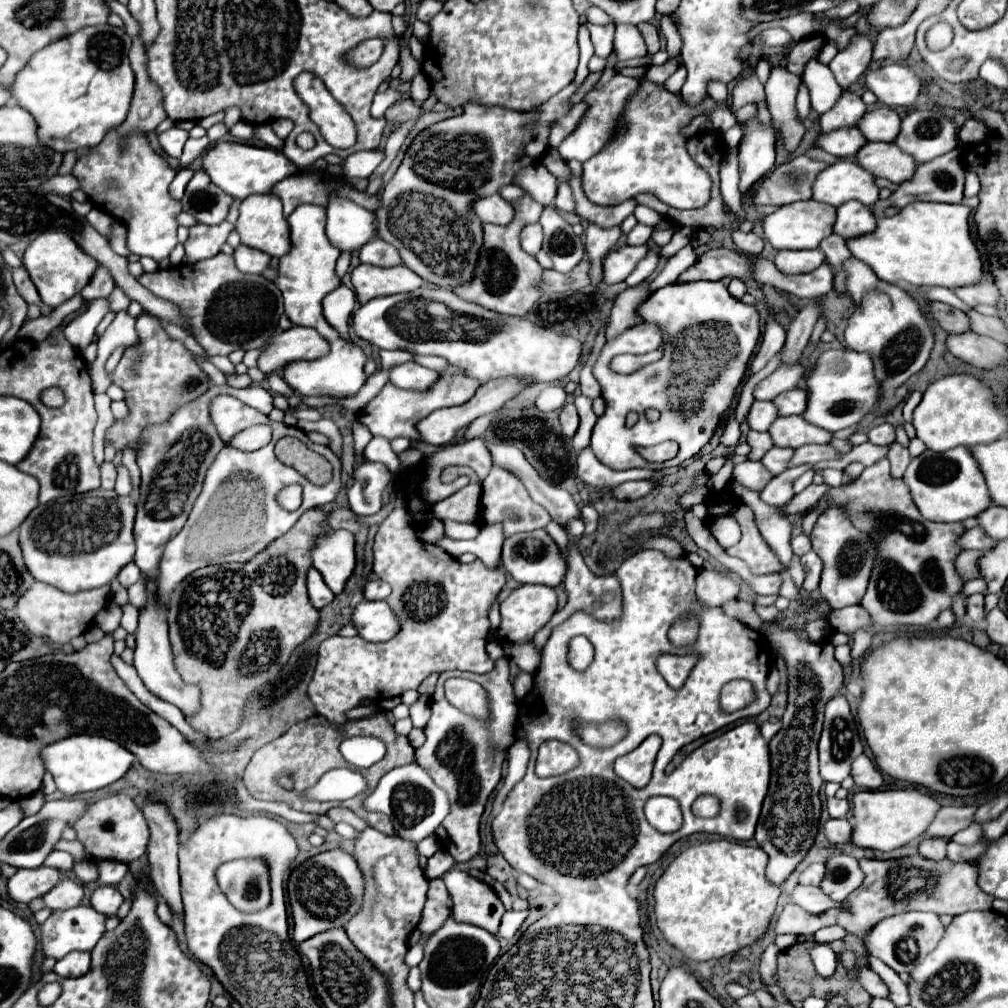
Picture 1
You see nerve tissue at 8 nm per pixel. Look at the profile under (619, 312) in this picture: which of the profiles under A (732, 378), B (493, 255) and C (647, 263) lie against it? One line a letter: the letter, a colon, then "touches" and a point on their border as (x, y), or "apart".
A: touches (633, 325)
B: apart
C: touches (636, 285)

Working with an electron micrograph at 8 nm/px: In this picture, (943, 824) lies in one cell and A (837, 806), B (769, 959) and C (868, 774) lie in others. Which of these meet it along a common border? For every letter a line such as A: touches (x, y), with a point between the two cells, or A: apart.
A: apart
B: apart
C: apart

